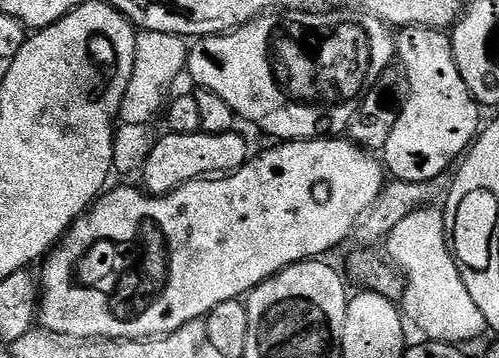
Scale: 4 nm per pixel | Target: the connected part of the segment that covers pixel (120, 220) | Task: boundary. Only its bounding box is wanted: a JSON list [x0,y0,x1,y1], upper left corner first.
[38,138,388,342]

